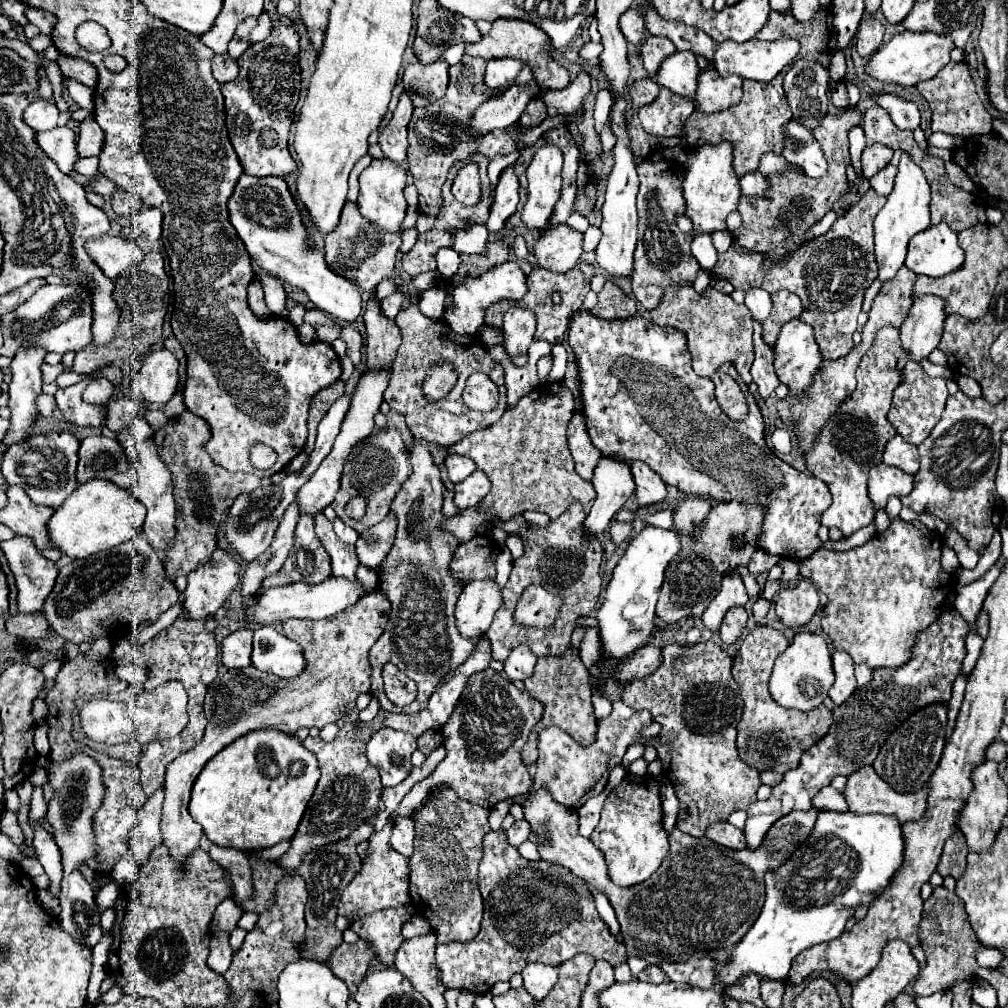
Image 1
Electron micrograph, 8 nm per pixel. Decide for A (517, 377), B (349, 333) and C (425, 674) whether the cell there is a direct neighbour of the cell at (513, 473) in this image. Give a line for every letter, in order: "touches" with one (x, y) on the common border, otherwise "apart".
A: touches (522, 396)
B: apart
C: touches (447, 532)

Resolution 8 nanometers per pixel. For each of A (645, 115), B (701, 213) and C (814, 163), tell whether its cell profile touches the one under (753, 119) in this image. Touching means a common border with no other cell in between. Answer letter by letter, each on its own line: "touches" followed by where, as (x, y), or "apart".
A: touches (685, 122)
B: touches (732, 153)
C: touches (785, 135)

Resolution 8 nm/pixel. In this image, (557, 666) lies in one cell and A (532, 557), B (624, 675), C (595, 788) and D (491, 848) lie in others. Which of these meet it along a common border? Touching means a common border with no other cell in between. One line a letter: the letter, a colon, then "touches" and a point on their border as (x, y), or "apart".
A: touches (566, 651)
B: apart
C: touches (568, 734)
D: apart

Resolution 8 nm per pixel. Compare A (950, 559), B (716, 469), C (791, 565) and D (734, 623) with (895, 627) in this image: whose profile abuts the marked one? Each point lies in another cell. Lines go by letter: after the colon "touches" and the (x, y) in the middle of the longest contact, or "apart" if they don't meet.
A: touches (942, 565)
B: touches (811, 554)
C: touches (799, 569)
D: apart

